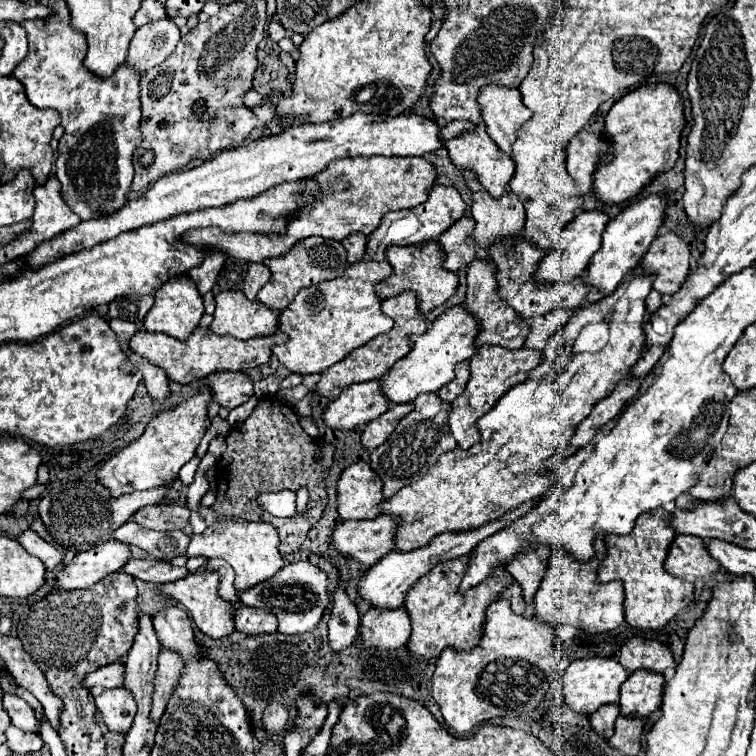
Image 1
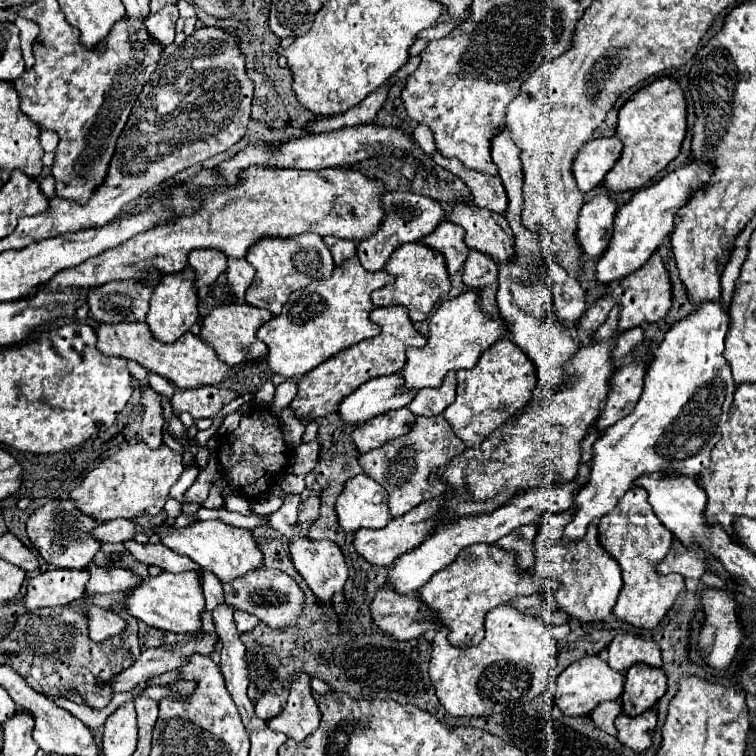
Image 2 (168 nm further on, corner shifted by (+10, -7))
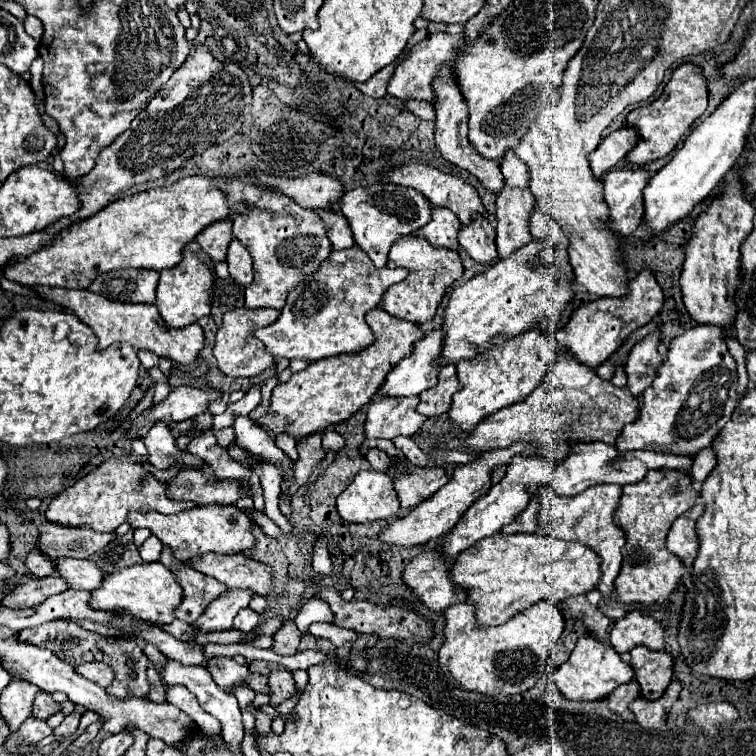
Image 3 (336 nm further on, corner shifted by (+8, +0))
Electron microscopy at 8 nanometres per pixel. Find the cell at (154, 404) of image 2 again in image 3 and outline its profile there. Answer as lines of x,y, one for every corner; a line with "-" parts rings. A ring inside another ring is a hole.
154,424
154,428
148,430
148,436
144,436
144,444
148,450
148,462
154,468
164,470
176,462
184,464
184,468
204,464
200,458
196,458
192,454
184,454
178,450
176,440
174,440
174,436
166,424

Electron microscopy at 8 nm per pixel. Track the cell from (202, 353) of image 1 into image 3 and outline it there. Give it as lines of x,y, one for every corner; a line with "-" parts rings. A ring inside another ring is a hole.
36,286
34,288
44,298
60,304
62,308
72,310
84,324
88,324
96,338
98,348
104,350
114,342
128,342
138,350
150,350
160,358
174,360
178,364
194,364
204,348
204,332
198,324
190,324
182,330
168,328
160,322
160,314
154,304
122,304
106,300
100,294
92,294
90,290
64,290
64,288
48,288
48,286

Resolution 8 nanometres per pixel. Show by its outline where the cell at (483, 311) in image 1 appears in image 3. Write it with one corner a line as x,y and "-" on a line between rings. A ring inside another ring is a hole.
474,216
472,224
464,226
458,234
460,246
478,264
494,264
498,260
494,238
496,238
496,232
494,232
492,224
482,216

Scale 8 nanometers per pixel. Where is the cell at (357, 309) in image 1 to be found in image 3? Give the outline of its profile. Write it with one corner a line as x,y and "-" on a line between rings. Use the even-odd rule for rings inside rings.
358,246
346,248
346,250
336,250
328,256
328,260
324,260
318,268
318,272
310,274
304,282
300,282
286,300
286,306
282,308
278,320
266,328
258,328
254,334
258,340
264,342
266,350
274,356
274,360
278,362
280,358
300,358
300,360
320,360
320,358
328,358
328,356
338,356
344,352
358,352
362,348
366,348
368,344
374,342
374,334
370,330
370,326
366,324
364,316
368,310
376,308
380,304
382,294
386,292
386,288
390,284
396,284
404,280
404,276
408,274
405,268
396,268
396,266
386,266
386,268
376,268
372,264
372,260
368,258
366,252
362,252

